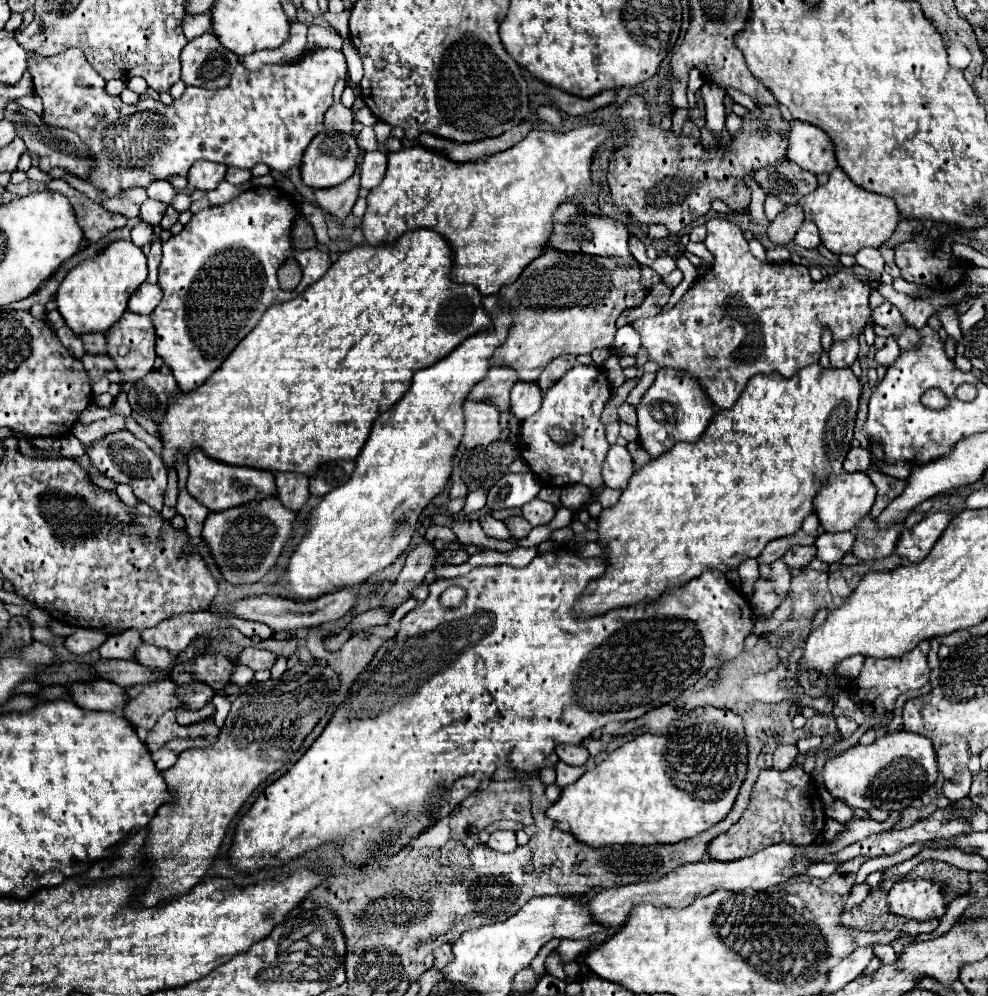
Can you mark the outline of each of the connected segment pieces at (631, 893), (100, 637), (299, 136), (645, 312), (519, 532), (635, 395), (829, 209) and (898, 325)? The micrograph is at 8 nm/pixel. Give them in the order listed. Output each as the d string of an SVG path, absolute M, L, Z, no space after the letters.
M775 844L775 846L769 846L769 848L765 848L753 856L747 856L747 858L741 858L735 862L701 860L695 864L685 864L681 868L675 868L673 872L669 872L667 876L663 876L661 880L655 880L655 882L639 882L639 884L627 884L627 886L603 890L601 894L597 894L595 898L589 900L589 908L591 908L591 916L597 922L609 924L611 928L603 930L595 936L583 938L583 940L561 940L557 952L559 952L563 962L577 960L577 956L581 952L585 952L589 946L605 942L615 930L619 930L621 924L625 924L629 912L639 904L653 904L659 908L665 908L665 906L683 908L683 906L689 906L699 896L713 894L717 888L725 888L725 890L745 890L745 888L769 890L777 884L789 882L791 878L805 874L805 870L815 862L815 860L801 860L801 856L797 856L797 852L801 852L801 848L797 848L795 844Z
M79 628L73 636L65 640L65 646L71 654L83 656L91 650L97 650L103 642L107 642L109 634L103 630L93 630L93 628Z
M321 48L313 50L313 54L307 52L299 58L299 62L267 64L255 72L239 64L227 88L187 88L183 98L175 100L171 106L165 106L153 98L139 100L137 106L127 106L121 102L121 98L107 94L105 80L93 70L81 50L67 50L49 58L31 54L27 70L31 72L35 92L43 100L43 120L53 126L77 132L89 146L89 152L95 156L99 166L91 174L89 182L103 188L101 198L117 196L121 190L133 186L147 188L153 180L169 180L173 174L185 176L195 160L209 160L247 170L261 162L271 170L287 172L289 168L301 164L307 144L323 130L323 116L333 104L333 86L339 78L347 76L343 52Z
M663 282L655 284L655 286L649 290L647 298L643 300L643 304L641 304L639 308L631 308L631 310L627 310L627 312L623 312L623 314L619 316L617 328L625 326L625 324L633 324L633 320L639 320L639 318L647 318L647 316L659 314L661 308L669 302L671 292L673 292L673 290L671 290L667 284L663 284Z
M509 516L509 518L505 518L503 522L505 522L505 526L511 530L511 536L513 536L515 540L525 538L525 536L531 532L531 528L533 528L523 516Z
M647 374L647 376L629 392L629 400L631 400L631 402L641 400L641 396L647 392L647 388L653 384L653 380L655 380L655 374Z
M839 166L829 174L829 182L799 200L799 206L805 218L817 224L823 246L835 254L857 254L861 248L881 248L899 224L899 210L891 198L855 186Z
M883 302L881 306L873 308L871 316L873 316L873 322L875 322L875 324L881 324L881 326L885 326L885 328L891 328L891 330L893 330L891 334L893 334L895 338L905 330L901 312L899 312L893 304L889 304L889 302Z

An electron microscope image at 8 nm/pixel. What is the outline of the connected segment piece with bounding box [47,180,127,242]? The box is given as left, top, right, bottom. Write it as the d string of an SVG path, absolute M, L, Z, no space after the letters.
M53 180L47 184L47 190L59 192L63 196L69 198L75 216L77 216L77 224L83 230L83 236L87 242L97 242L101 240L107 232L121 228L127 224L127 218L121 214L113 214L109 210L105 210L99 202L93 202L91 198L87 198L85 194L77 192L75 188L71 188L67 182L63 180Z

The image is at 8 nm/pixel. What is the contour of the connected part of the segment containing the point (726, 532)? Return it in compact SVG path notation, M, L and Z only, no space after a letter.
M811 364L807 368L803 368L801 372L797 372L797 376L793 376L791 380L779 376L779 374L757 374L747 382L747 388L743 390L743 394L739 396L739 400L735 402L733 408L729 410L719 410L713 420L709 422L707 430L703 432L703 436L695 442L677 442L673 446L671 452L661 454L659 458L651 460L647 466L643 466L639 472L635 472L635 476L631 478L629 486L623 490L619 502L611 508L603 508L601 516L599 516L599 540L597 544L603 546L607 550L607 568L605 572L591 580L585 588L585 592L577 598L577 604L573 604L573 614L579 618L593 618L617 608L625 608L625 606L637 606L637 604L649 604L659 600L659 596L663 596L665 590L673 590L673 588L681 588L685 586L689 580L701 576L705 570L719 570L719 572L727 572L727 570L737 570L741 560L747 558L757 558L763 548L767 546L767 542L777 540L777 538L785 538L793 532L797 532L803 524L803 520L813 514L813 498L819 494L821 486L835 474L843 472L843 460L851 448L851 440L853 440L853 426L855 426L855 414L857 414L857 400L861 394L861 382L855 378L855 374L851 372L851 368L839 368L839 370L831 370L825 368L821 370L819 364Z

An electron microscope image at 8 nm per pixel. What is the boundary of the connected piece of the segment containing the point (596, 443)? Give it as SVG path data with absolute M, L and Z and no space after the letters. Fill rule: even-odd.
M577 364L545 392L543 406L521 422L521 458L529 464L541 484L557 488L567 484L585 484L591 490L603 486L601 464L605 462L605 452L609 452L609 442L605 438L601 414L611 394L611 385L601 368ZM551 426L565 428L573 434L573 440L569 444L553 442L547 434Z

